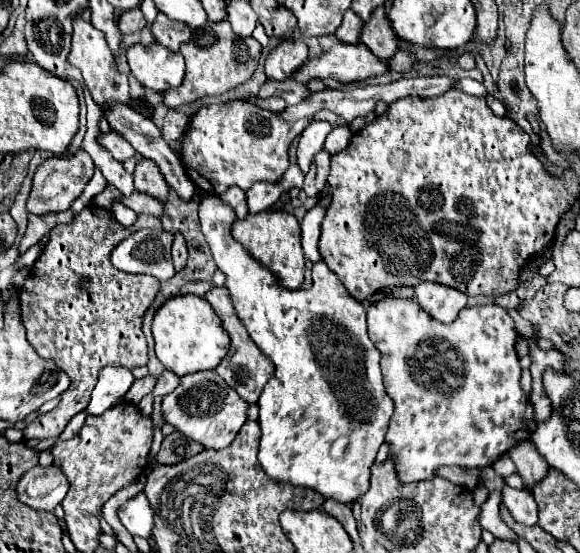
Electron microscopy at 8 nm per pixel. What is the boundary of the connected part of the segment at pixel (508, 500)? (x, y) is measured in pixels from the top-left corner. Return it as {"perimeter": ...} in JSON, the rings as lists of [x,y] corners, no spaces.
{"perimeter":[[[503,489],[503,503],[513,519],[521,525],[537,525],[537,503],[531,493],[519,489]]]}

